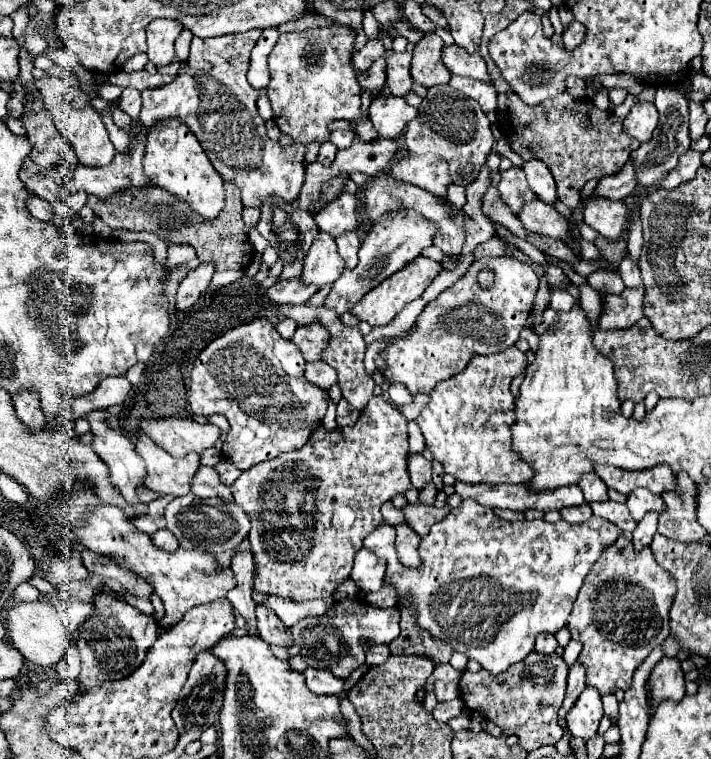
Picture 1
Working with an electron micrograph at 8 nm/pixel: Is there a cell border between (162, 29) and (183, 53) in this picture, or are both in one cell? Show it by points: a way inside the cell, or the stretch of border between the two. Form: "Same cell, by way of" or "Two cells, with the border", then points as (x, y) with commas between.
Two cells, with the border (177, 60), (176, 52), (174, 49), (174, 43), (177, 41), (179, 34), (184, 29)

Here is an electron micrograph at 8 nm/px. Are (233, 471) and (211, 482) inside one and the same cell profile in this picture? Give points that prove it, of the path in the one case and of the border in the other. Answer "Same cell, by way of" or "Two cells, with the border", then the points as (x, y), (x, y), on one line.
Two cells, with the border (214, 467), (214, 469), (219, 473), (219, 476), (221, 477), (223, 484), (225, 484), (225, 486), (231, 487)

